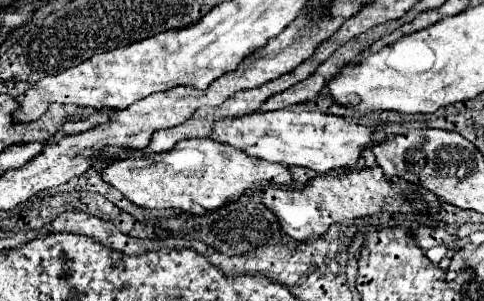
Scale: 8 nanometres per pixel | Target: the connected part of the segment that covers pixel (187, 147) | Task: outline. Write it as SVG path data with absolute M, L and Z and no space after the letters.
M210 138L182 140L178 146L174 146L174 150L162 154L132 154L124 160L114 160L102 168L100 176L104 182L120 190L126 200L140 208L180 208L190 214L206 214L218 210L226 202L240 198L242 192L252 184L292 184L292 174L286 166L258 160L246 152L232 150L232 146L214 142Z

